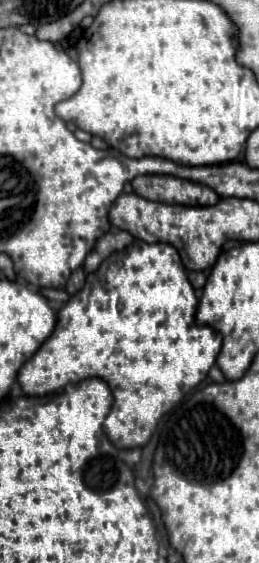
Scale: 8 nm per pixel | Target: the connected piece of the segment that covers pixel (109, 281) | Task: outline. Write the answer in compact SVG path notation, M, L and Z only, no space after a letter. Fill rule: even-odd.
M134 240L124 250L114 252L114 264L112 264L112 254L110 254L100 264L100 268L94 274L88 274L84 288L80 292L76 292L64 304L64 308L58 312L58 322L56 322L56 328L54 328L52 336L38 348L38 352L24 364L24 368L20 368L18 382L20 382L20 386L22 386L22 390L24 390L26 396L46 396L46 394L62 390L70 382L76 382L76 378L78 380L84 380L84 378L102 378L112 388L112 394L114 394L112 412L108 414L108 418L104 422L104 430L106 430L110 442L116 448L142 448L142 446L146 446L146 442L150 440L152 432L156 430L158 420L166 412L170 412L190 390L194 390L200 382L204 382L206 376L208 376L208 372L210 372L210 368L216 364L216 356L218 356L218 352L222 348L222 336L214 328L200 326L196 322L196 308L198 308L198 298L196 298L194 288L192 288L192 284L190 284L190 280L188 280L188 276L184 272L184 266L182 266L182 260L180 260L180 254L176 252L176 248L172 248L170 244L162 244L162 242L148 244L148 242L142 242L142 240Z

